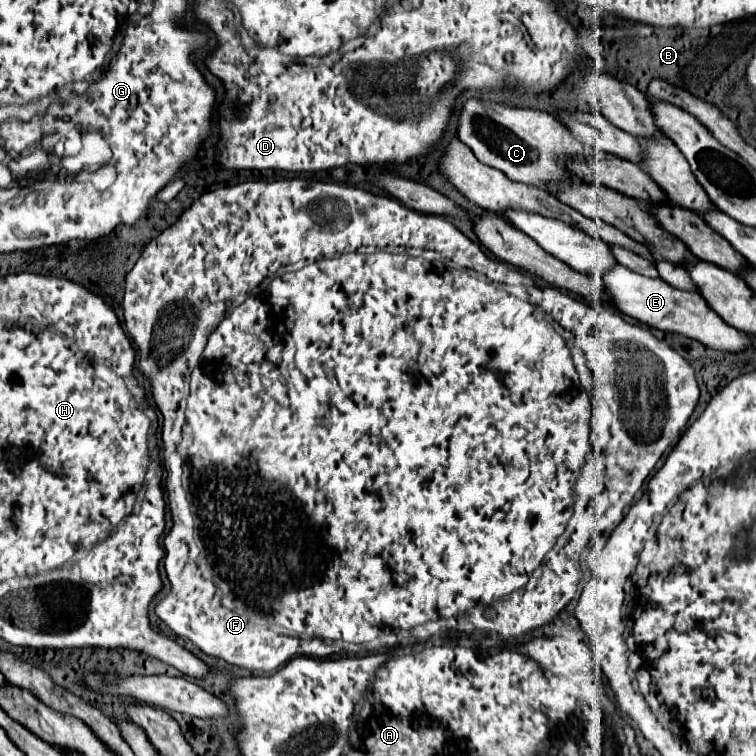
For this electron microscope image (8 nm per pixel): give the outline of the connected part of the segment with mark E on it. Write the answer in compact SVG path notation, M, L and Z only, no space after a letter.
M613 264L607 272L601 274L601 278L605 284L605 294L609 296L609 302L619 312L635 318L641 324L659 328L663 332L677 332L687 338L699 340L709 348L727 350L727 352L739 352L739 350L747 348L747 344L749 344L747 334L721 322L719 314L715 314L711 308L707 308L705 300L697 292L673 288L671 284L667 284L661 278L641 276L637 272L631 272L623 264Z

